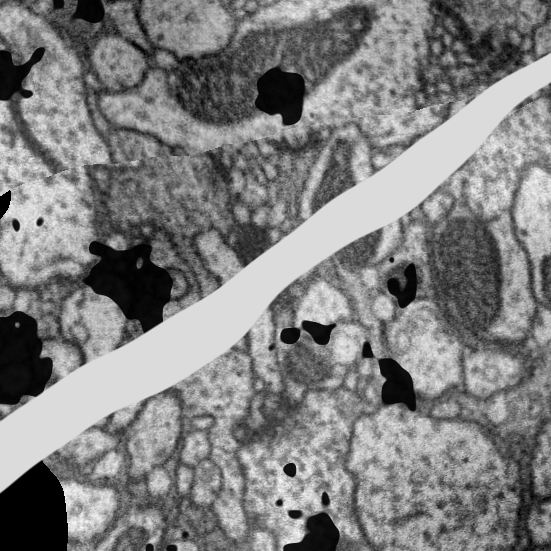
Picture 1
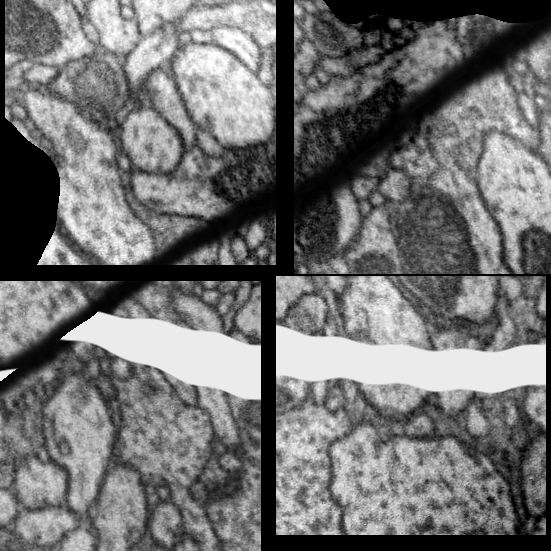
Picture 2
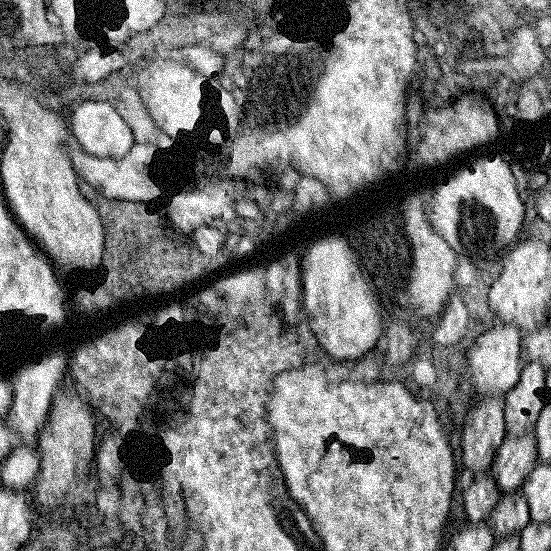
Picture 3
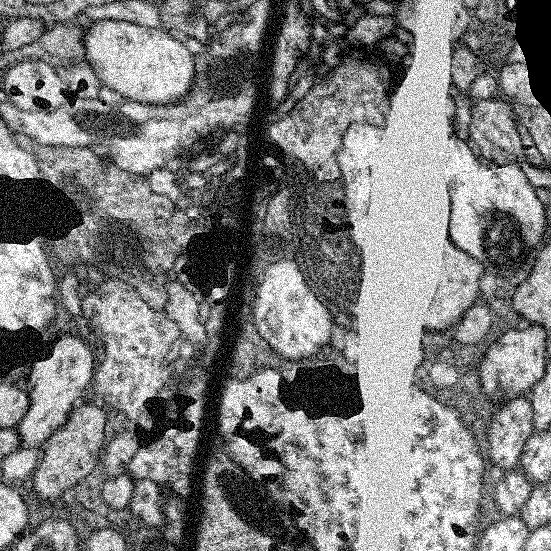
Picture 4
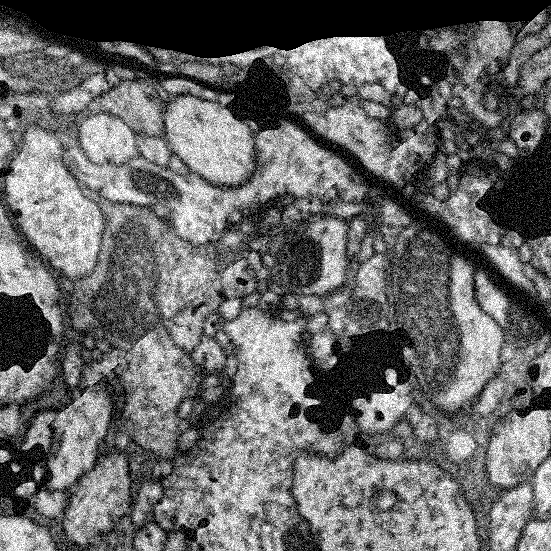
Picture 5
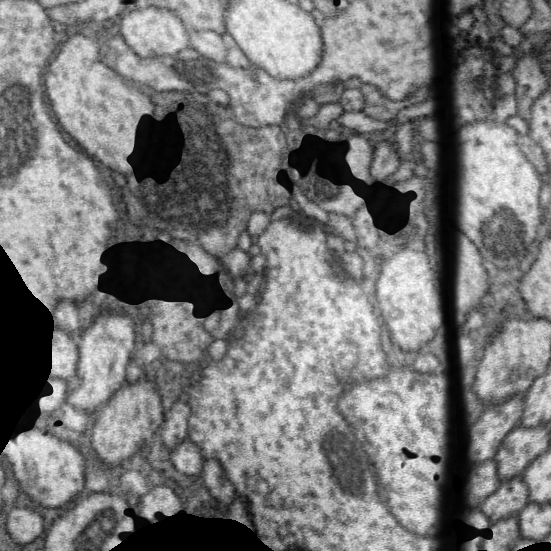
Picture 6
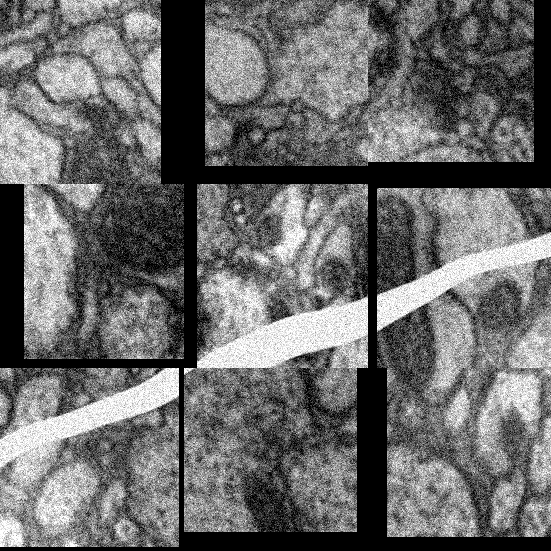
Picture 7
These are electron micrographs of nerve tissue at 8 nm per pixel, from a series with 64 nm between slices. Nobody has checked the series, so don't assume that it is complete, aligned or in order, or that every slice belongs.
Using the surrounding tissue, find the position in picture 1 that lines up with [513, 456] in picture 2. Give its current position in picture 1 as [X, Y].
[527, 446]

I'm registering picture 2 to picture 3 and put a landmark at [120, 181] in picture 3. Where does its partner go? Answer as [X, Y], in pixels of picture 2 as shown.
[171, 195]

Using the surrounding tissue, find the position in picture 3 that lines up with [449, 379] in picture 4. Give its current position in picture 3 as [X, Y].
[429, 381]

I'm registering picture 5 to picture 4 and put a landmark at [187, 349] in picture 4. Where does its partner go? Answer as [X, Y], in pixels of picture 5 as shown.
[214, 395]

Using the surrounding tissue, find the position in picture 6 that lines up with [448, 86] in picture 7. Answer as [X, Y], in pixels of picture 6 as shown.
[488, 65]

